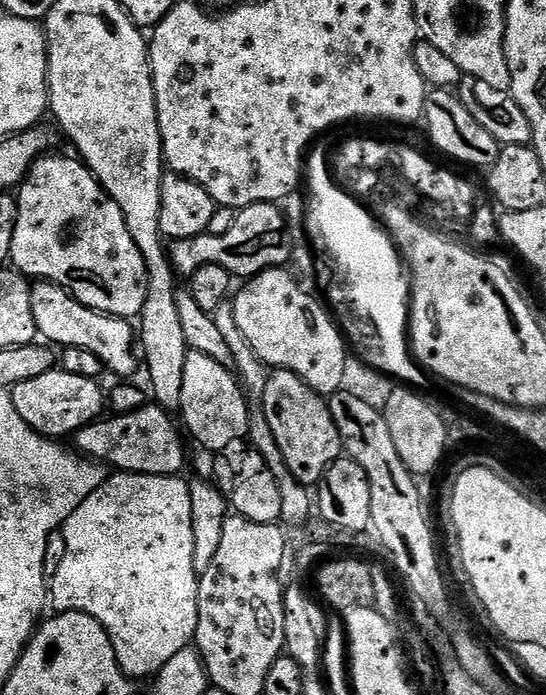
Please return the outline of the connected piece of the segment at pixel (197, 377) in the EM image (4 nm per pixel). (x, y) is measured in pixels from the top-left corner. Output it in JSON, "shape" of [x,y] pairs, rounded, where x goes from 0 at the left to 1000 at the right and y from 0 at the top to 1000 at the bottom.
{"shape":[[[346,505],[339,542],[328,597],[337,599],[333,610],[342,626],[394,653],[408,653],[425,637],[445,635],[454,626],[454,578],[427,531],[392,521],[392,515],[377,515],[377,509]]]}

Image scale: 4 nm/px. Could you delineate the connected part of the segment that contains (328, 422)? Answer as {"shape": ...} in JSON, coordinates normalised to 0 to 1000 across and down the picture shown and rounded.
{"shape":[[[509,529],[495,534],[487,567],[480,567],[480,584],[531,681],[549,696],[584,698],[601,672],[625,660],[630,650],[630,637],[619,624],[619,613],[612,613],[599,574],[560,555],[546,538]]]}

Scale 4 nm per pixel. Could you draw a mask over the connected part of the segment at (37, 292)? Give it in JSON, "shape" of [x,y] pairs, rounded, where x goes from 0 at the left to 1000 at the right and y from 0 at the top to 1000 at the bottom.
{"shape":[[[77,403],[59,409],[55,436],[62,445],[62,463],[68,479],[90,496],[121,501],[156,501],[165,509],[179,509],[187,515],[192,531],[200,537],[220,541],[212,544],[242,544],[253,529],[253,483],[233,459],[216,455],[196,455],[190,449],[174,449],[143,435],[117,414],[97,409],[93,403]]]}

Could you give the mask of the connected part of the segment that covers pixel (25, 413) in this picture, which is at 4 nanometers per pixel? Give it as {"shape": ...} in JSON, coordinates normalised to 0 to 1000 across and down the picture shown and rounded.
{"shape":[[[97,532],[84,538],[75,538],[71,544],[55,544],[55,550],[33,550],[33,555],[18,560],[26,590],[40,596],[40,607],[55,612],[64,622],[75,622],[77,626],[90,630],[117,630],[110,627],[130,629],[159,610],[174,610],[194,593],[194,564],[183,560],[185,554],[165,544],[143,544],[143,538],[128,538],[115,532]]]}

